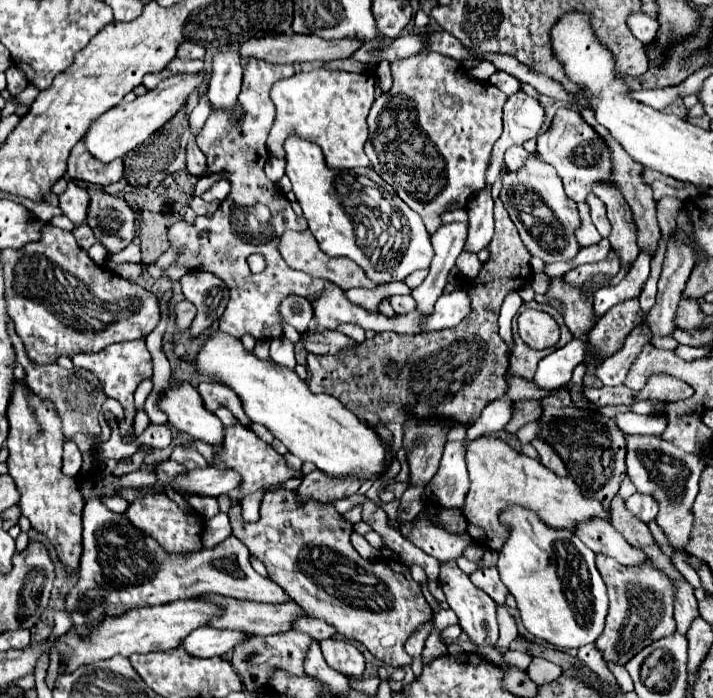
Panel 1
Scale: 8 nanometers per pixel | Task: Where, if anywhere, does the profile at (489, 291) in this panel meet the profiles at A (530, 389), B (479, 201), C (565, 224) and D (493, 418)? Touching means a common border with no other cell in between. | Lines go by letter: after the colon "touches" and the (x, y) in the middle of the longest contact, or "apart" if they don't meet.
A: touches (507, 387)
B: touches (494, 225)
C: touches (515, 227)
D: touches (487, 404)

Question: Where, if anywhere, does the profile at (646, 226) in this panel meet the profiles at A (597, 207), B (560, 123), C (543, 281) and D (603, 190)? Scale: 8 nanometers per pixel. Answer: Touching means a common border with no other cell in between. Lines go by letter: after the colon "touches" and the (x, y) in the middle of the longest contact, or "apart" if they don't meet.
A: apart
B: touches (606, 144)
C: apart
D: touches (632, 216)

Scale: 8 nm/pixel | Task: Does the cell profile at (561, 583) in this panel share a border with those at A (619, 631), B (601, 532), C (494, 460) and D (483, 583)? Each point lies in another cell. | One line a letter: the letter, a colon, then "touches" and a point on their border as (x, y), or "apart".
A: touches (606, 594)
B: touches (583, 542)
C: touches (534, 512)
D: touches (501, 579)

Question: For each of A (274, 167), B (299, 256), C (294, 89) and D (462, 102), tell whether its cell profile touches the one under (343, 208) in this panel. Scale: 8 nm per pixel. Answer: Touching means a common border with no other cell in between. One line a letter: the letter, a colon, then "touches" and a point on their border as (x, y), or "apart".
A: touches (284, 165)
B: touches (343, 256)
C: touches (321, 151)
D: touches (393, 190)

